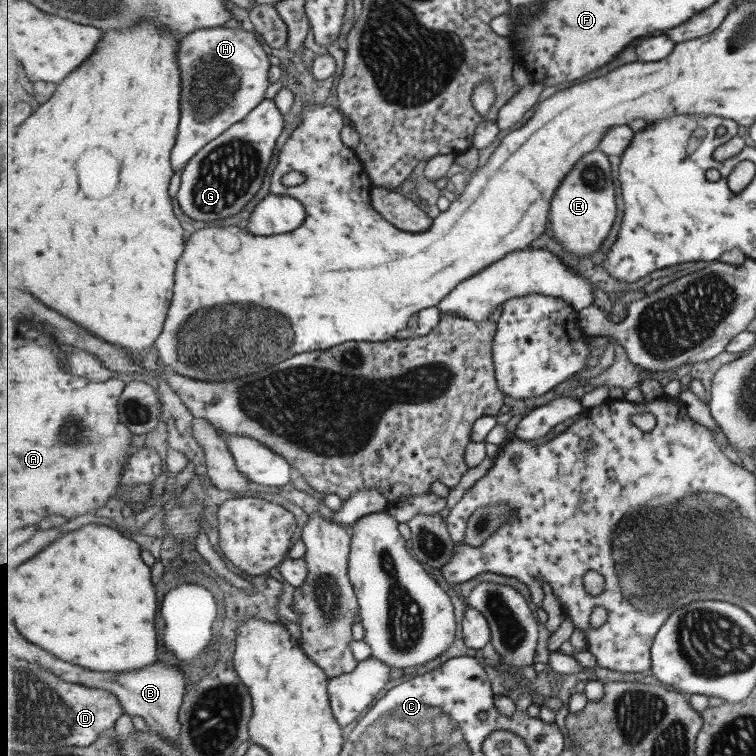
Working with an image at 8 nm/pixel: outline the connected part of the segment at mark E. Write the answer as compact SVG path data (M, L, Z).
M601 149L586 155L565 178L553 200L550 217L553 239L560 243L566 252L585 258L601 250L601 244L605 242L617 220L617 200L611 164L609 156Z

